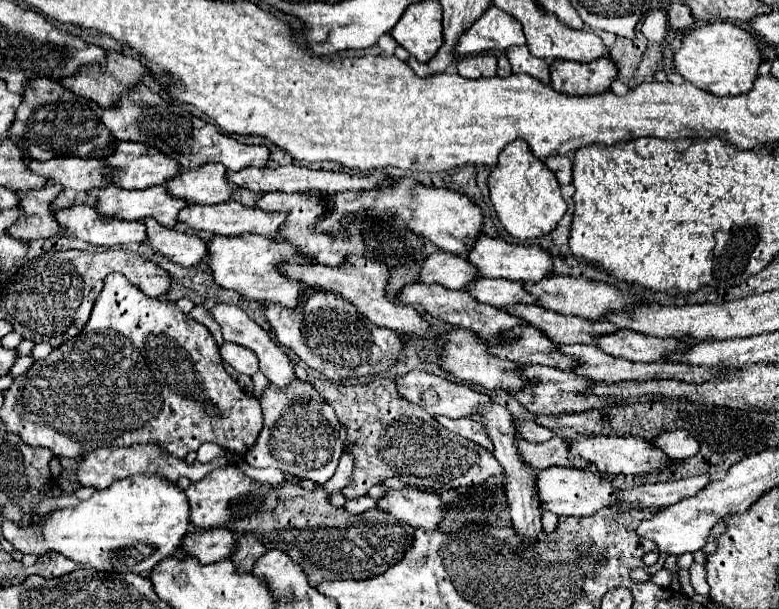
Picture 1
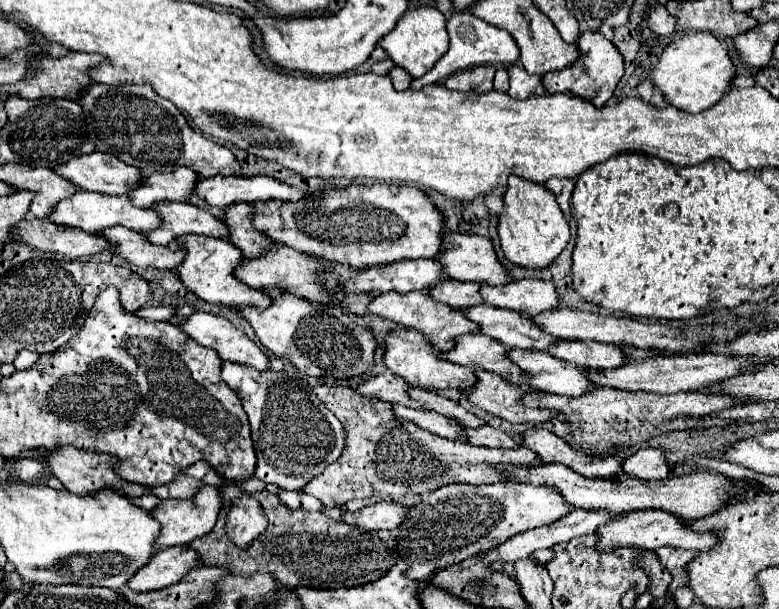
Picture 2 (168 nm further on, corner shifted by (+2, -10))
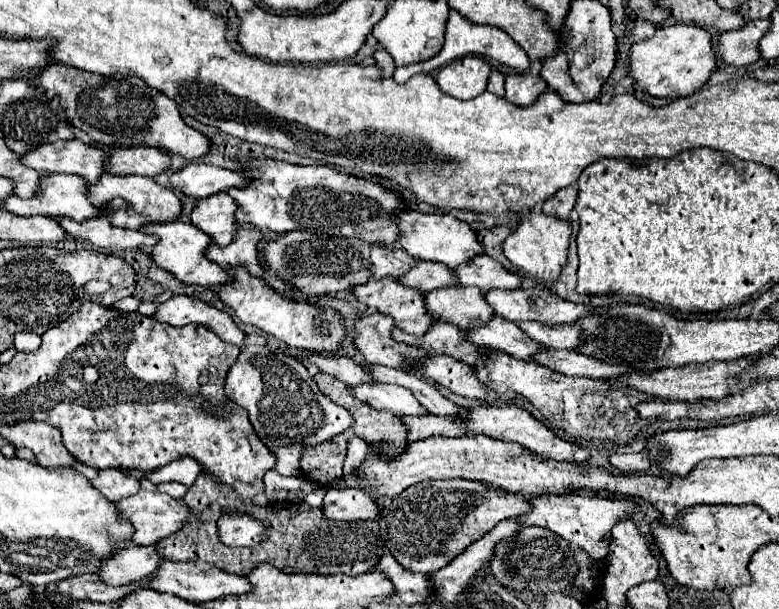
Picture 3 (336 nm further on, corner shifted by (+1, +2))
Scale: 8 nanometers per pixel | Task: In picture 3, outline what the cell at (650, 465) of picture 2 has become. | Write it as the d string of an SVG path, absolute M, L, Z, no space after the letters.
M645 451L631 455L609 455L609 465L615 469L615 473L621 475L641 475L651 467L649 459L645 459Z

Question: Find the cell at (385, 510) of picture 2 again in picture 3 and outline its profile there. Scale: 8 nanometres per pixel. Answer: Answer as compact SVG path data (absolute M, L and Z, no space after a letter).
M329 489L323 499L323 515L331 521L359 521L375 519L377 505L371 497L361 493L361 489Z

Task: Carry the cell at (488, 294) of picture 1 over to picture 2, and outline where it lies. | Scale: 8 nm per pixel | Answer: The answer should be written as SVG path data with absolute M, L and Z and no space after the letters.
M448 279L448 283L440 283L440 287L436 287L436 291L430 291L430 295L454 309L468 309L484 303L480 295L480 283L460 283Z

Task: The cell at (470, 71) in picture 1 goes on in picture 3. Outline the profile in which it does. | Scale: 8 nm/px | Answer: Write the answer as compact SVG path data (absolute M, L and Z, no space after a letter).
M463 57L439 71L437 85L441 87L441 91L445 91L451 97L473 99L485 91L489 73L491 73L491 65L485 59Z

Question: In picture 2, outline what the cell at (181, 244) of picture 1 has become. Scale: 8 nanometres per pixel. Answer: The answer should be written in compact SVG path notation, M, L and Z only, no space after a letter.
M110 227L102 233L108 241L118 243L116 253L138 267L156 267L160 271L174 271L184 261L186 253L178 245L154 245L146 239L146 235L126 229L126 227Z

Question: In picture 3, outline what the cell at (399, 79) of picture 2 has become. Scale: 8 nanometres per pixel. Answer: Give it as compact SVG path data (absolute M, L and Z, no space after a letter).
M377 49L373 57L375 57L375 65L381 69L381 77L391 77L393 75L393 69L395 69L395 63L387 55L387 51L385 49Z

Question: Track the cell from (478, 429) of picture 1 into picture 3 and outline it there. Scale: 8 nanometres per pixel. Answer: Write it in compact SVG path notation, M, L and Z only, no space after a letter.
M361 383L355 387L349 387L353 397L361 403L371 405L373 409L391 411L397 417L403 415L425 415L425 407L413 399L411 391L405 391L395 385L383 385L383 383Z

